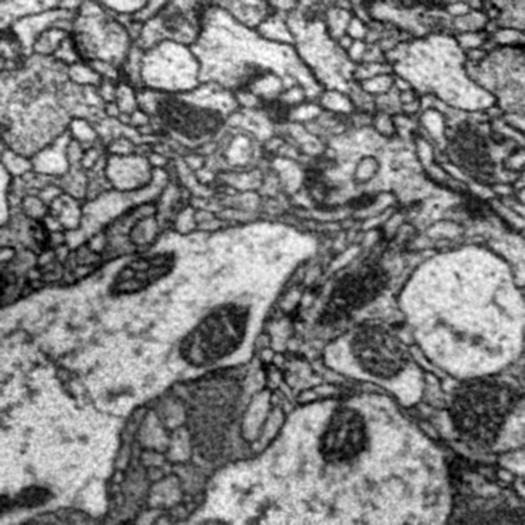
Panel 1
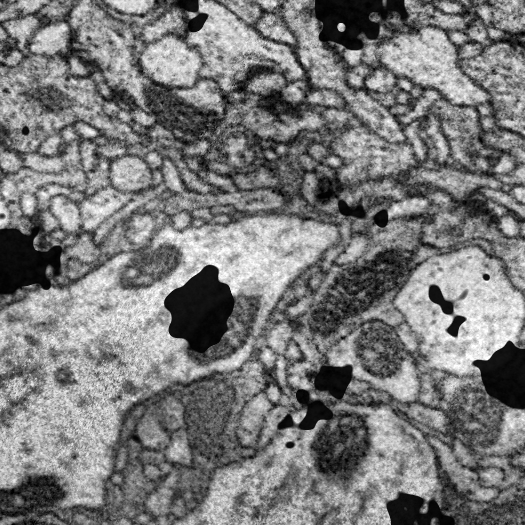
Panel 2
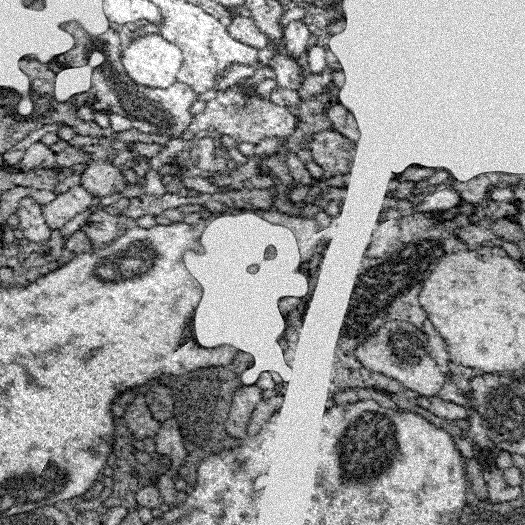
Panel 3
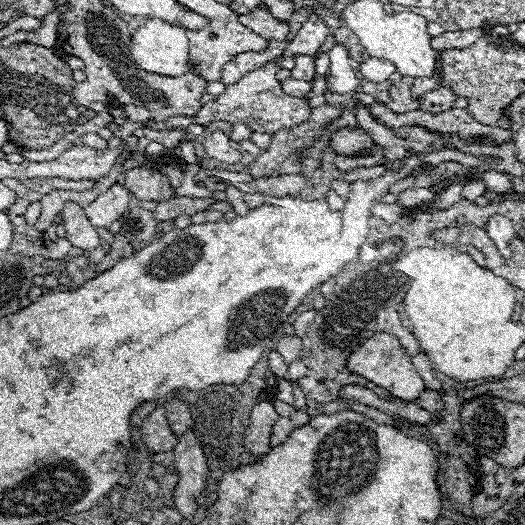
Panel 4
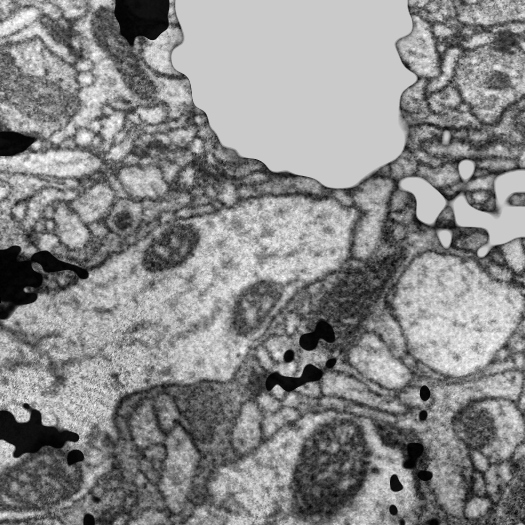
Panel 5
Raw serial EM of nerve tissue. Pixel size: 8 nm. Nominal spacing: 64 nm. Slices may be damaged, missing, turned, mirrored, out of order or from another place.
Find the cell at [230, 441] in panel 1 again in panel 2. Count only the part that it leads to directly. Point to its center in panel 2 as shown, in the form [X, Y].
[213, 405]

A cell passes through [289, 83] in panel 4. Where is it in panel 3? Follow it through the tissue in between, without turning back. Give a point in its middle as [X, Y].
[281, 97]

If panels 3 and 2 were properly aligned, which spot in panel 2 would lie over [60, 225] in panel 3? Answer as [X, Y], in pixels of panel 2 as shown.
[95, 223]

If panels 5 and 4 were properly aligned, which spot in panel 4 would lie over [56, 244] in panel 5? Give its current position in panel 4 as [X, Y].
[66, 249]

